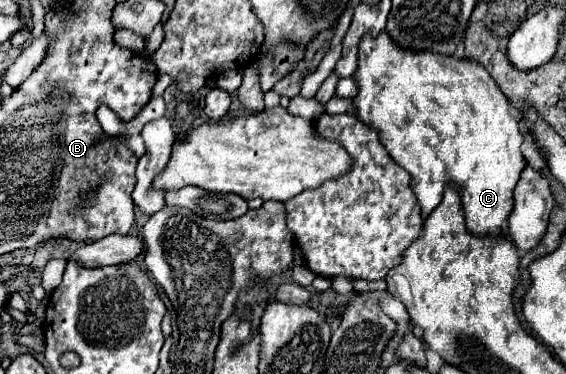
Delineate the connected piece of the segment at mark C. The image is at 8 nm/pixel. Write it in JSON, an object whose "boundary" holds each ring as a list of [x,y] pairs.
{"boundary":[[[383,30],[379,32],[377,36],[373,36],[371,32],[367,32],[361,42],[359,42],[359,64],[357,64],[357,70],[353,74],[353,80],[357,84],[357,94],[353,96],[353,106],[355,106],[355,114],[365,122],[369,124],[371,128],[377,130],[379,134],[379,140],[381,144],[385,146],[385,150],[389,152],[389,156],[399,164],[403,166],[409,174],[411,174],[411,184],[413,184],[413,190],[419,198],[419,204],[421,204],[421,212],[423,212],[423,218],[427,218],[427,214],[441,202],[441,196],[443,196],[443,188],[449,180],[457,182],[463,190],[461,190],[461,206],[463,206],[463,214],[465,214],[465,222],[467,222],[467,228],[469,232],[475,232],[475,234],[499,234],[505,226],[505,220],[511,212],[511,200],[513,200],[513,188],[519,180],[519,174],[525,166],[525,158],[521,154],[521,142],[523,142],[523,136],[519,132],[519,120],[511,114],[511,106],[509,106],[509,100],[503,96],[503,92],[499,92],[499,86],[491,80],[489,72],[475,60],[469,60],[469,58],[455,58],[455,56],[445,56],[445,54],[435,54],[431,50],[425,50],[425,52],[417,52],[417,50],[411,50],[411,48],[403,48],[399,44],[395,44],[395,40],[391,40],[391,36]]]}

